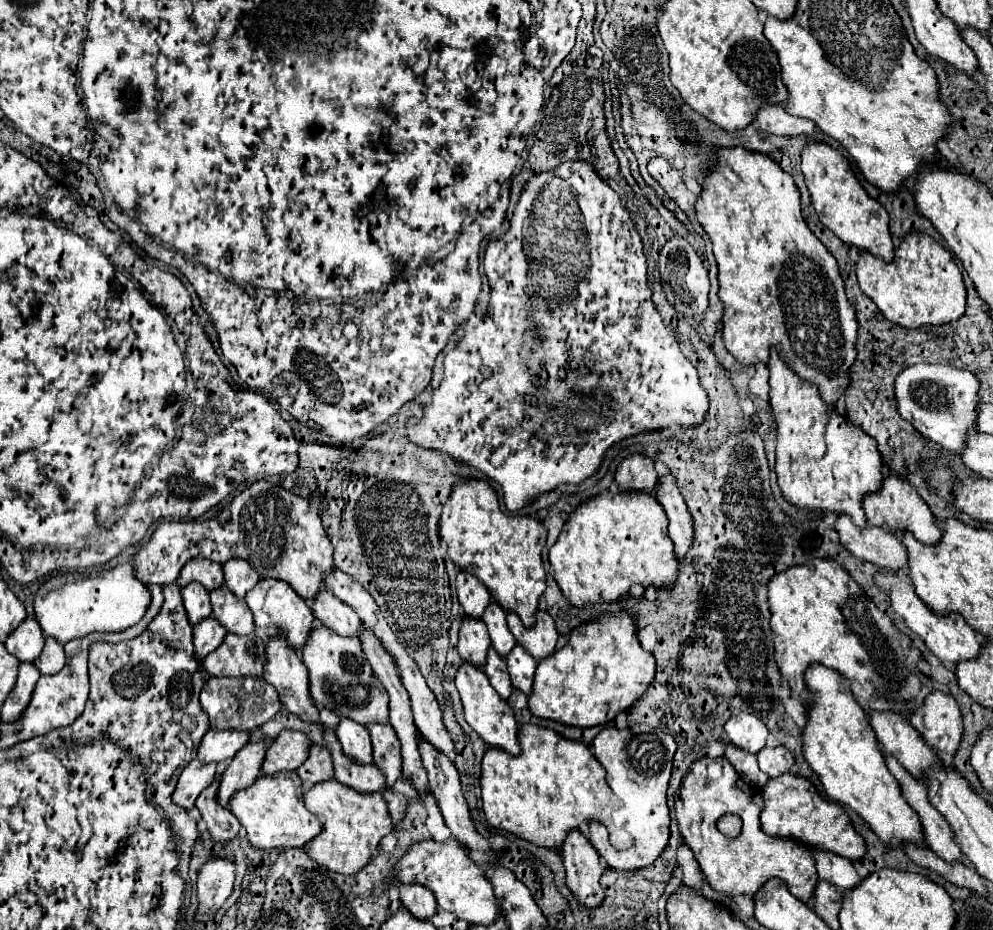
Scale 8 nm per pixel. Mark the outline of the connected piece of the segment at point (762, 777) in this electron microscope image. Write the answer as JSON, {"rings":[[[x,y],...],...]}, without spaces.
{"rings":[[[720,739],[720,743],[726,745],[724,757],[728,757],[728,761],[740,773],[740,777],[744,777],[748,783],[756,785],[758,789],[762,789],[766,785],[766,781],[768,781],[768,775],[760,771],[758,761],[756,761],[756,755],[754,753],[748,753],[744,749],[738,749],[736,745],[732,745],[730,741],[724,741],[724,739]]]}

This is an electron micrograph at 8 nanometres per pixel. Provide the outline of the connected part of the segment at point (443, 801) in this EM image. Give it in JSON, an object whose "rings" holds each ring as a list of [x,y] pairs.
{"rings":[[[416,733],[416,739],[418,739],[418,745],[420,745],[422,765],[424,765],[426,773],[428,773],[430,793],[432,793],[432,797],[436,799],[436,803],[438,803],[438,807],[442,811],[442,817],[444,817],[446,827],[452,831],[454,839],[458,839],[460,843],[464,843],[470,849],[470,855],[472,855],[472,859],[476,859],[476,863],[480,863],[480,865],[490,863],[490,861],[496,863],[494,851],[490,849],[488,841],[474,829],[474,823],[472,823],[470,813],[468,813],[468,807],[466,807],[466,799],[462,795],[462,789],[460,789],[460,779],[458,779],[458,771],[456,771],[454,763],[444,753],[440,753],[432,743],[428,743],[420,733]]]}

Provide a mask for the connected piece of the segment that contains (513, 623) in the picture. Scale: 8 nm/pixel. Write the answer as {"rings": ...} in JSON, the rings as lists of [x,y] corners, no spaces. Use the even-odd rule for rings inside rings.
{"rings":[[[540,609],[536,611],[534,627],[526,627],[520,621],[520,617],[516,617],[516,613],[512,611],[506,611],[506,623],[510,627],[510,633],[516,637],[516,641],[524,645],[524,649],[528,649],[528,653],[532,653],[532,657],[536,657],[538,661],[554,651],[558,641],[558,631],[548,611],[540,611]]]}

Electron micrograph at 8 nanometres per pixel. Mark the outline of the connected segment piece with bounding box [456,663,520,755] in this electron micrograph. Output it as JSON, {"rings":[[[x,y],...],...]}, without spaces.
{"rings":[[[462,663],[456,671],[456,687],[460,691],[460,699],[464,705],[464,715],[466,715],[466,723],[486,741],[486,745],[490,747],[500,747],[512,755],[520,753],[520,745],[518,745],[518,725],[514,719],[514,711],[512,707],[496,693],[496,689],[490,685],[486,673],[472,665],[472,663]]]}

